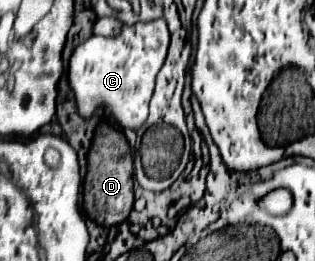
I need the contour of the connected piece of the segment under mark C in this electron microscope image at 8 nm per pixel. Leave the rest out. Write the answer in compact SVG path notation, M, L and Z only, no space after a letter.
M163 18L152 22L138 22L134 26L124 26L115 38L90 36L86 42L74 48L68 60L68 84L76 98L76 110L82 120L90 120L96 114L108 112L112 122L120 130L138 130L148 118L148 104L154 92L156 74L160 72L170 44L170 33Z

